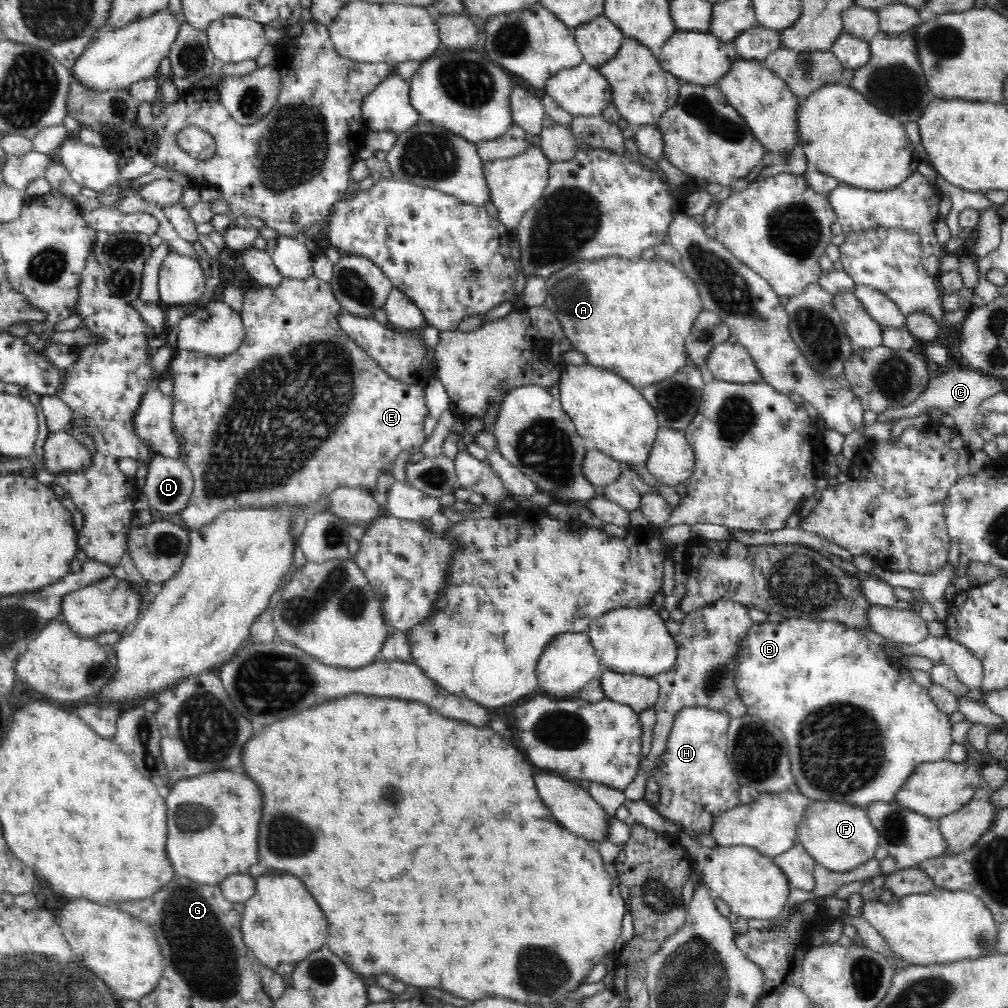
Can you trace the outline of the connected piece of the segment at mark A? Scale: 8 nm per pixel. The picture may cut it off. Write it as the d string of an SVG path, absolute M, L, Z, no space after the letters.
M662 255L651 259L642 259L640 257L626 259L620 256L614 256L614 258L604 256L604 258L606 258L606 260L596 260L596 262L578 260L577 262L572 262L572 264L568 264L568 266L564 268L560 268L558 272L554 272L548 276L549 280L546 280L547 296L544 306L558 317L558 320L563 326L565 337L572 343L574 349L586 355L588 363L592 366L597 366L616 373L640 391L650 384L656 384L662 380L666 380L668 377L674 376L674 374L686 365L688 355L685 354L684 340L686 340L691 333L691 328L696 317L703 312L703 304L696 283L694 283L682 268L676 268Z

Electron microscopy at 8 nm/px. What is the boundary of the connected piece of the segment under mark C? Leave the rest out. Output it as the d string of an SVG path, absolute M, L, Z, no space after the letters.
M956 368L951 372L933 374L928 380L926 390L916 400L912 400L908 406L884 410L882 414L877 415L876 421L886 423L894 418L914 418L919 416L924 410L938 408L953 416L955 427L961 432L964 441L967 442L969 451L980 451L984 449L984 444L988 440L987 435L978 426L979 406L983 400L1002 392L1002 390L1004 388L1002 387L1000 378L996 378L993 375L986 375L979 371Z

